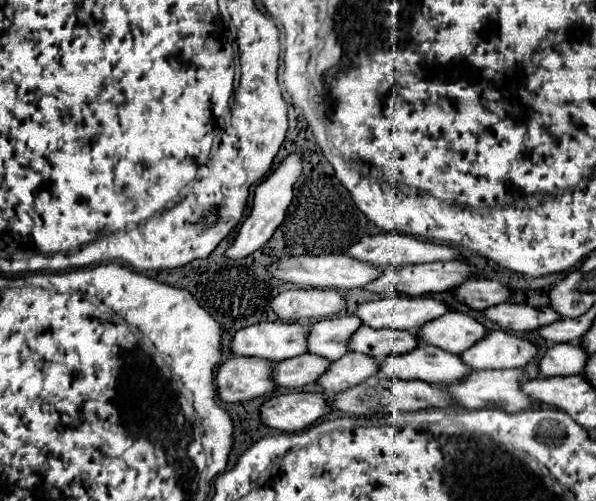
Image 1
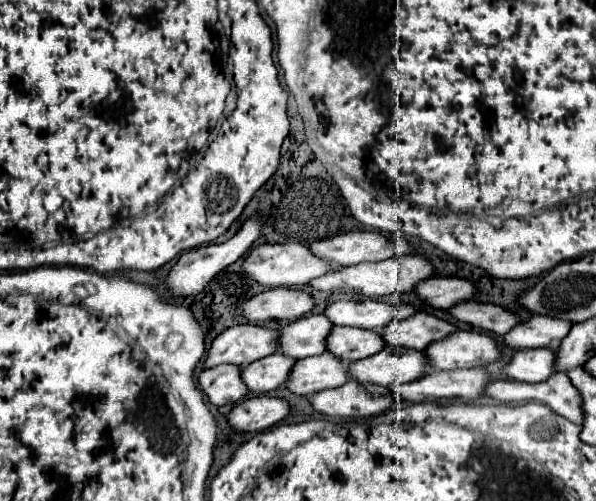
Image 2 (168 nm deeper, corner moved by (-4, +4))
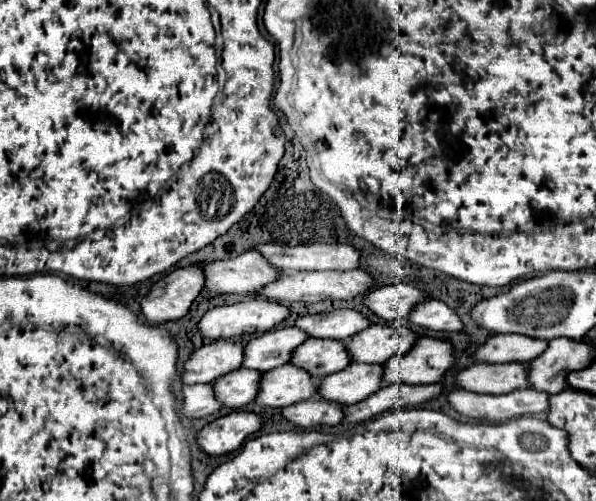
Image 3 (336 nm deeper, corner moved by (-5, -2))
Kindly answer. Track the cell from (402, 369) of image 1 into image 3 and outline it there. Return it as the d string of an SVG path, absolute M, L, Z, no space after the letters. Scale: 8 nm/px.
M351 363L343 371L323 377L317 385L317 395L339 405L353 405L367 399L367 395L371 395L379 387L381 365Z

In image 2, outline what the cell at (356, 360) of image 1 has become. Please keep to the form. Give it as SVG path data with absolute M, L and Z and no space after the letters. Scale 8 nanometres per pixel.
M332 353L298 359L286 387L298 395L314 395L318 391L348 383L348 363L338 361Z

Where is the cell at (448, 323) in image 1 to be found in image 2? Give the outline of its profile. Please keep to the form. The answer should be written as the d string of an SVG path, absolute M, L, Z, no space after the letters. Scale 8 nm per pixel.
M418 311L408 319L394 319L384 328L386 345L392 347L410 347L424 351L432 341L446 337L448 333L458 331L450 321L434 317L426 311Z

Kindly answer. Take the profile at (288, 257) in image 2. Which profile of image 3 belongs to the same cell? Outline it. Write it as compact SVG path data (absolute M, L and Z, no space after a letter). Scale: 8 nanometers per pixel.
M249 249L233 259L207 261L203 265L203 273L205 289L217 295L251 295L279 277L279 269L271 267L255 249Z

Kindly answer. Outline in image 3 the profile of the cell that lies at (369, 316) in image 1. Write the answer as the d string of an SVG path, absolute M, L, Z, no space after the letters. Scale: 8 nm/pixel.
M337 309L337 311L331 311L331 313L297 317L293 327L305 331L309 337L347 341L357 331L363 331L365 327L369 327L369 321L357 311Z

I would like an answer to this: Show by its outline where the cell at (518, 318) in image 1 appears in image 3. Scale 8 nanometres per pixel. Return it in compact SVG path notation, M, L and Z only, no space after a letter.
M427 299L417 307L413 307L407 321L429 331L461 331L463 329L459 315L449 305L435 299Z

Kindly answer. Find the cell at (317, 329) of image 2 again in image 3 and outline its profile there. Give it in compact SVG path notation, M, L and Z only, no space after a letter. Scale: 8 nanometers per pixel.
M283 327L277 331L267 331L243 347L243 363L245 369L269 371L273 367L285 365L291 357L291 351L307 339L303 331L297 327Z

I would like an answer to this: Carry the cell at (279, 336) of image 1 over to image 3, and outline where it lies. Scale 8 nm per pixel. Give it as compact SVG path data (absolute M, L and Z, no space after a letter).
M213 341L197 349L183 365L183 385L213 383L221 375L235 371L243 361L243 345L233 341Z

